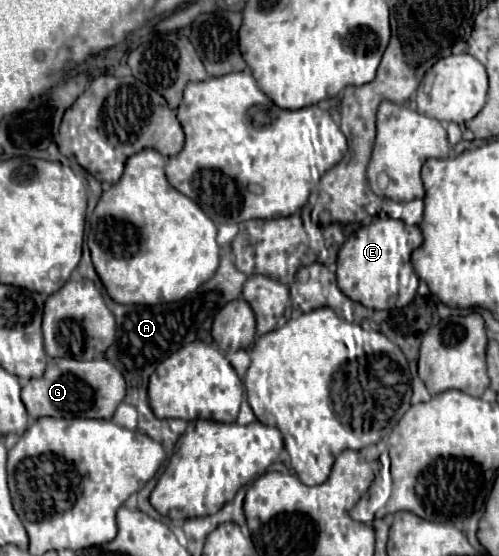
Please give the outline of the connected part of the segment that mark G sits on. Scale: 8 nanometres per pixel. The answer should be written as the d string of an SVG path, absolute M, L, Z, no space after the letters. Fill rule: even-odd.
M52 358L42 378L32 378L22 388L22 402L32 418L56 416L56 418L106 418L110 420L116 406L124 400L126 382L122 374L106 358L98 360L74 360Z

